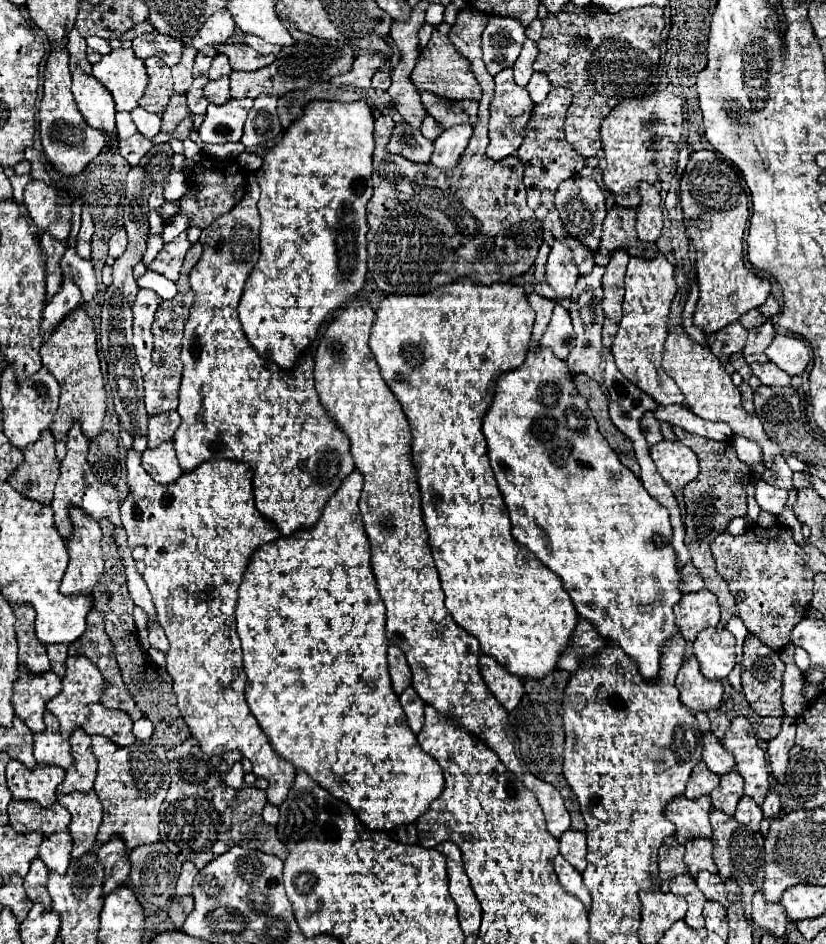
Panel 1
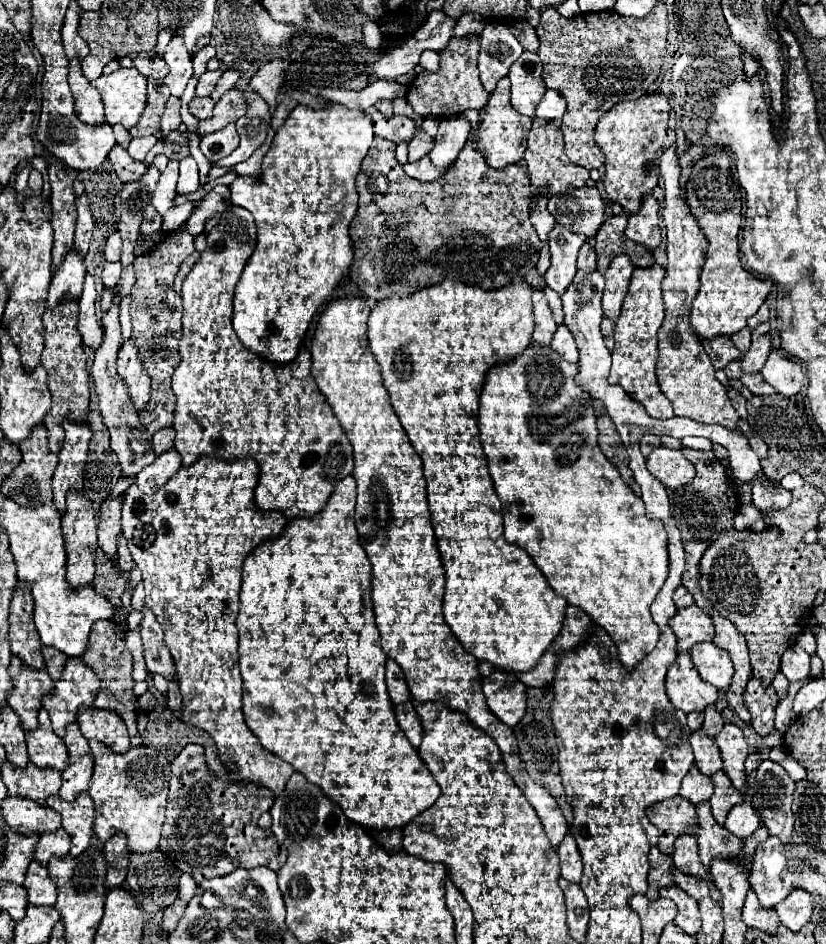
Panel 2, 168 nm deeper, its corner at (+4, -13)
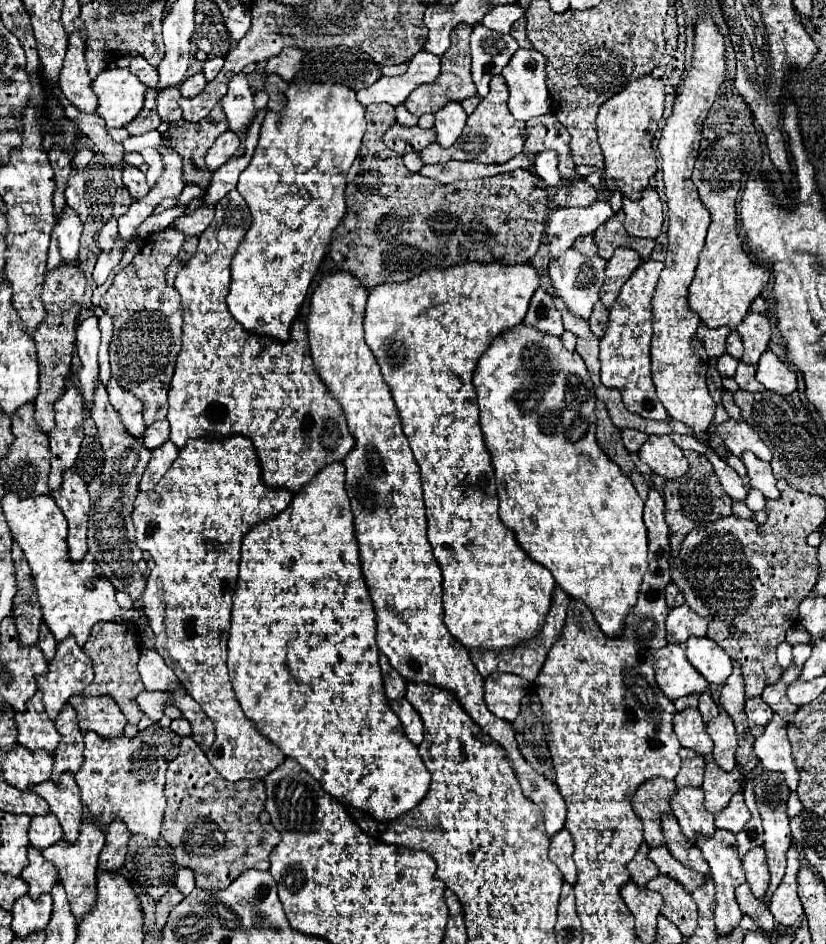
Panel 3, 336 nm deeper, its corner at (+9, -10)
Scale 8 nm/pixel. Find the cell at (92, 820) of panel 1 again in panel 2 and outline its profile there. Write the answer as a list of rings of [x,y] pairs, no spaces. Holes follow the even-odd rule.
[[[80,794],[78,802],[62,802],[62,798],[54,796],[50,802],[46,802],[52,810],[56,810],[62,816],[62,828],[72,838],[70,858],[76,858],[82,854],[92,840],[92,822],[94,822],[94,802],[88,794]]]

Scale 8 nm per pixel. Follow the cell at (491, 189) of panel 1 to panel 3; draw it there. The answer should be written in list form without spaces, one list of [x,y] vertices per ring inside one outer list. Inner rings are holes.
[[[369,105],[367,107],[367,131],[365,131],[365,137],[363,137],[363,143],[361,143],[361,149],[359,149],[359,155],[357,159],[353,161],[351,169],[349,169],[349,175],[347,175],[347,191],[345,191],[345,203],[347,203],[347,213],[345,217],[341,219],[339,223],[339,233],[337,233],[337,227],[333,231],[333,237],[331,237],[331,245],[329,245],[329,255],[331,259],[335,261],[335,265],[343,271],[349,271],[353,273],[361,285],[365,285],[367,289],[373,289],[377,285],[383,285],[383,283],[389,283],[389,281],[407,281],[419,273],[423,273],[425,269],[429,267],[449,267],[453,263],[459,263],[459,261],[481,261],[481,263],[491,263],[491,261],[501,261],[501,263],[509,263],[509,265],[517,265],[517,263],[525,263],[529,261],[539,245],[541,245],[541,239],[545,235],[545,227],[547,227],[547,203],[549,203],[549,191],[545,189],[547,185],[543,183],[541,177],[535,177],[533,173],[529,171],[513,171],[509,175],[497,175],[493,179],[481,179],[481,181],[469,181],[469,183],[463,183],[463,185],[447,185],[435,181],[434,179],[419,175],[419,173],[411,173],[405,165],[403,165],[403,159],[391,151],[385,143],[383,143],[383,133],[395,123],[395,109],[389,107],[389,105]]]

